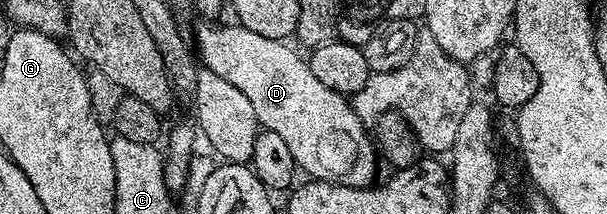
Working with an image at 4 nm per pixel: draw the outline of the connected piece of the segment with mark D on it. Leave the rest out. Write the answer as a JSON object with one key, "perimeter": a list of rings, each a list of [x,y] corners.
{"perimeter":[[[204,21],[200,23],[201,27],[196,31],[196,43],[194,39],[194,51],[198,56],[199,62],[205,68],[218,74],[225,81],[230,81],[235,88],[242,91],[243,96],[254,105],[254,110],[257,114],[259,126],[266,131],[278,133],[278,137],[282,137],[282,141],[286,141],[286,145],[290,149],[290,157],[294,157],[297,168],[301,172],[304,171],[305,176],[311,177],[316,181],[327,181],[329,183],[341,183],[344,187],[370,187],[377,182],[376,179],[376,157],[378,159],[378,148],[374,142],[373,136],[370,134],[369,128],[366,126],[363,119],[356,115],[356,111],[352,107],[351,102],[345,96],[334,93],[330,89],[326,89],[326,85],[322,85],[322,81],[318,81],[318,77],[314,77],[314,73],[310,73],[308,68],[308,60],[302,54],[299,55],[296,51],[291,51],[287,46],[287,42],[279,39],[267,39],[262,37],[262,33],[254,33],[250,29],[239,25],[233,27],[219,27],[220,23],[216,21]]]}

